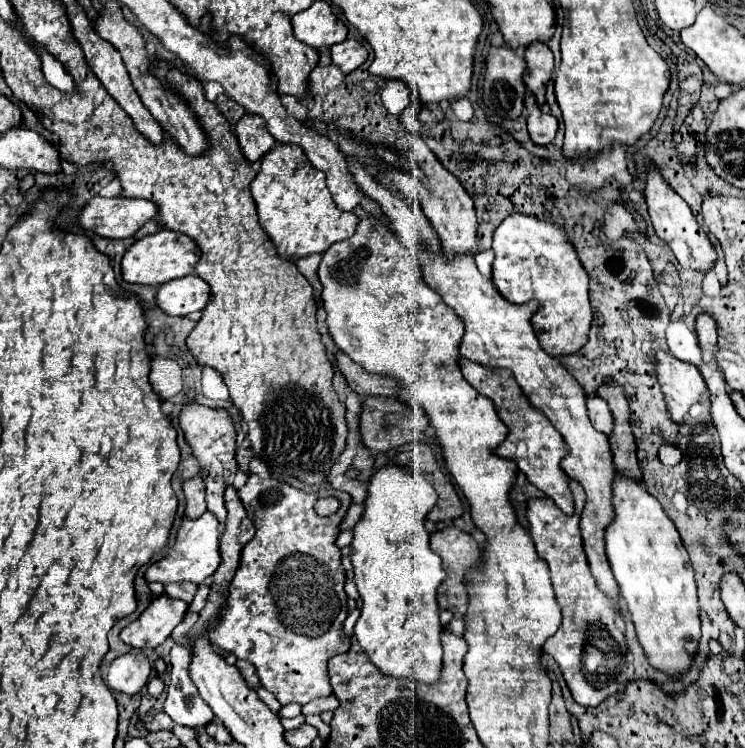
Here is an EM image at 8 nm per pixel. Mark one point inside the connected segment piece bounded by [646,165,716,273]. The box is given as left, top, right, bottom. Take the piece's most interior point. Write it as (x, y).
(673, 221)

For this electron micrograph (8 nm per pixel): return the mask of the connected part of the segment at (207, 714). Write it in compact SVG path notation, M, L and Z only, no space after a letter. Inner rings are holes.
M174 645L172 683L166 689L166 699L162 709L166 715L172 717L174 723L202 731L206 723L214 719L214 715L208 703L204 703L204 699L196 691L196 685L188 675L188 665L190 665L190 649L184 645Z

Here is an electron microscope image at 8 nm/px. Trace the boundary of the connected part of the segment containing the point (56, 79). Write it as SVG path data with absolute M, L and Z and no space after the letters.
M38 49L38 53L40 53L40 57L42 57L42 71L44 71L46 79L48 79L54 87L58 87L58 89L62 89L62 91L72 91L72 89L74 89L74 81L68 79L68 73L64 73L62 65L60 65L56 59L52 59L52 57L48 55L48 51Z

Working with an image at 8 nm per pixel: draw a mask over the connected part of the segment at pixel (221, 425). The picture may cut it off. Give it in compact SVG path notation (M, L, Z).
M188 403L182 407L180 411L180 429L184 431L184 437L194 453L194 457L200 463L200 471L202 471L202 479L206 483L206 505L208 511L212 511L218 521L220 521L220 529L224 529L226 523L226 507L224 507L224 489L228 485L232 485L234 475L238 471L234 453L236 453L236 429L232 423L232 415L226 409L218 409L218 407L206 407L200 403Z

